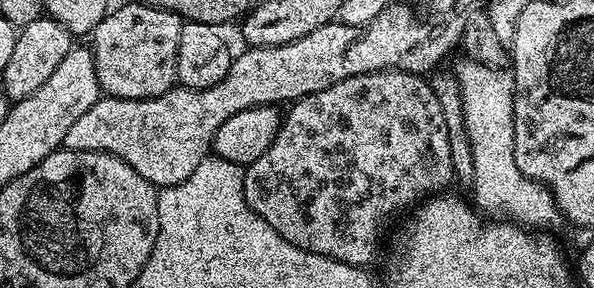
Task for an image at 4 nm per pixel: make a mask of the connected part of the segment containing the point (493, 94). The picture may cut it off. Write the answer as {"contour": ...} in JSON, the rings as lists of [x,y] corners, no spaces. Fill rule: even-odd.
{"contour":[[[480,64],[470,65],[469,69],[457,68],[455,74],[461,85],[465,127],[473,149],[474,173],[470,192],[476,196],[475,208],[481,214],[489,213],[492,216],[489,218],[507,219],[520,227],[531,227],[533,230],[548,229],[551,225],[558,224],[559,221],[562,221],[562,214],[556,207],[556,198],[552,196],[552,190],[540,184],[539,181],[531,181],[526,175],[522,175],[514,159],[514,123],[516,120],[514,119],[514,86],[511,72],[507,74],[491,73]]]}

